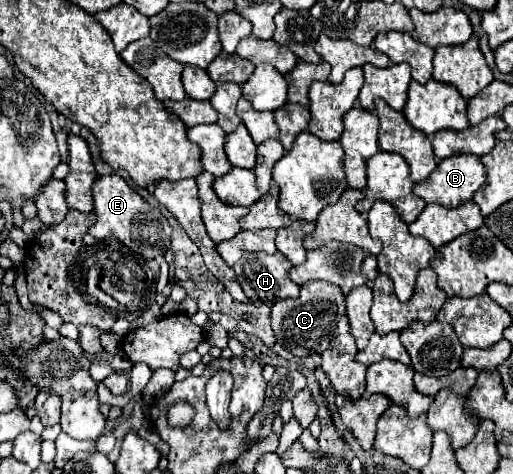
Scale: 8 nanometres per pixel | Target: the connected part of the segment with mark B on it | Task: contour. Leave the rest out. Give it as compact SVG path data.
M454 154L444 158L434 172L414 184L414 194L426 204L456 208L472 200L474 192L484 184L484 164L472 154Z

